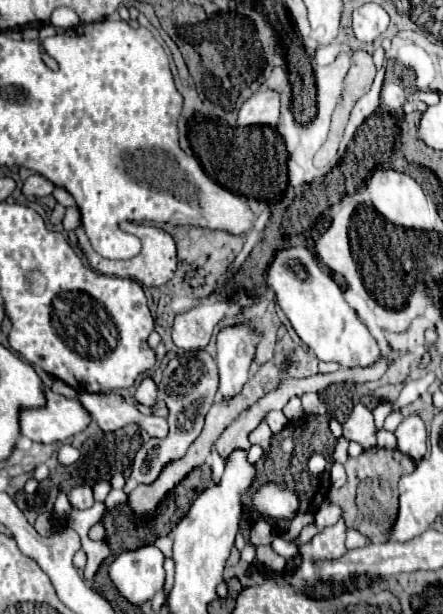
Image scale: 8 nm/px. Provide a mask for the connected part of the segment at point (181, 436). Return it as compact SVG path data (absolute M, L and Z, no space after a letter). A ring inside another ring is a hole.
M191 352L187 356L175 358L169 362L169 366L163 370L163 380L159 384L159 396L165 400L169 408L169 434L163 440L147 440L147 446L141 446L135 454L131 474L125 484L125 492L131 492L139 484L149 484L157 480L157 474L169 464L179 458L183 458L189 450L189 446L197 440L197 436L203 430L203 418L209 412L211 404L215 402L219 386L219 374L215 360L205 352ZM151 442L151 446L149 446Z

